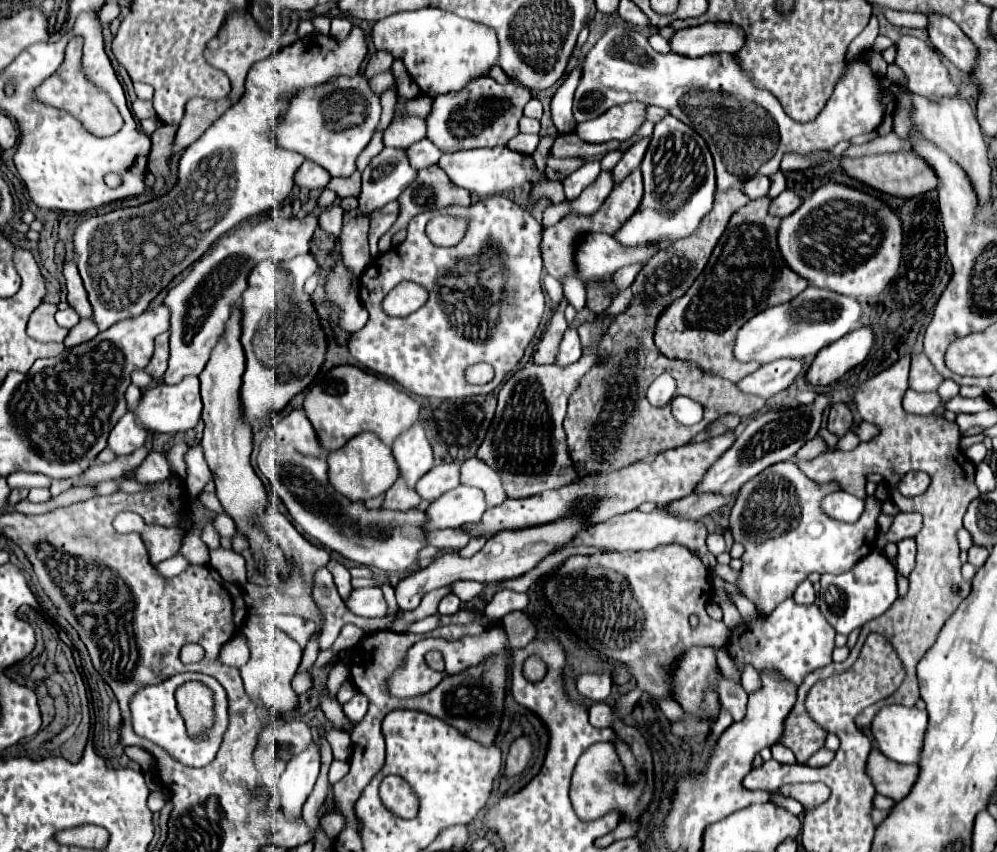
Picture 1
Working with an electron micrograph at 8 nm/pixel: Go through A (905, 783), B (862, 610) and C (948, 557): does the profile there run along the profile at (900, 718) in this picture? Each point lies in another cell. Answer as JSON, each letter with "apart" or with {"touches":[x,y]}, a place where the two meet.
{"A":{"touches":[893,759]},"B":"apart","C":{"touches":[891,704]}}

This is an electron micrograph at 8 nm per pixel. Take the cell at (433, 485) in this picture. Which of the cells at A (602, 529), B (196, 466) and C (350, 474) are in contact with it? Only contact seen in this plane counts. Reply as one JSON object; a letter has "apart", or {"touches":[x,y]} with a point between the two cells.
{"A":"apart","B":"apart","C":"apart"}

